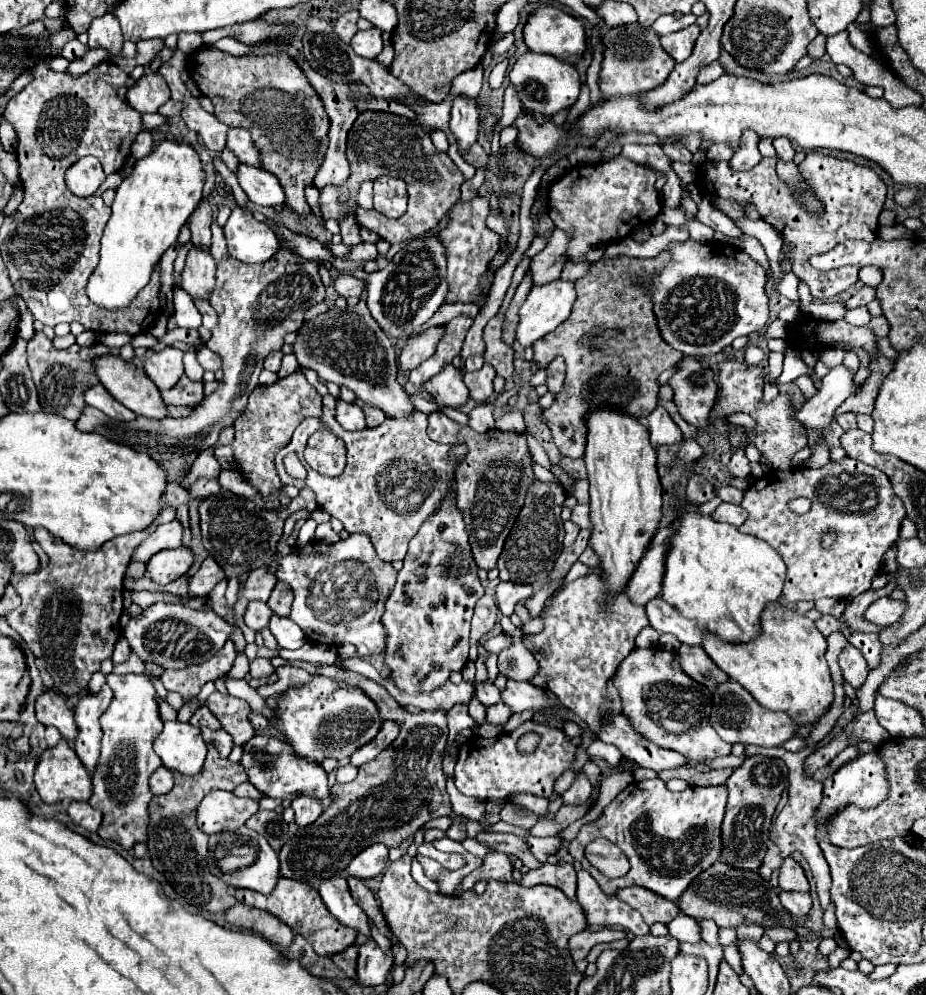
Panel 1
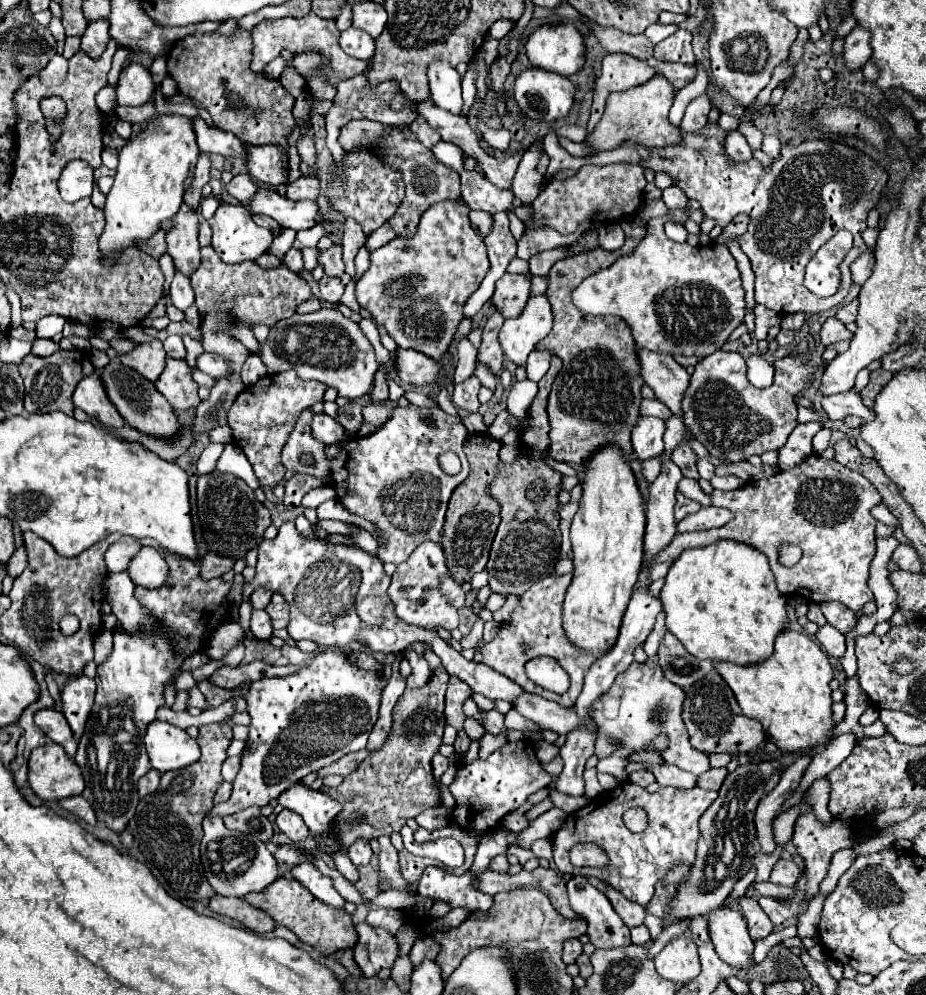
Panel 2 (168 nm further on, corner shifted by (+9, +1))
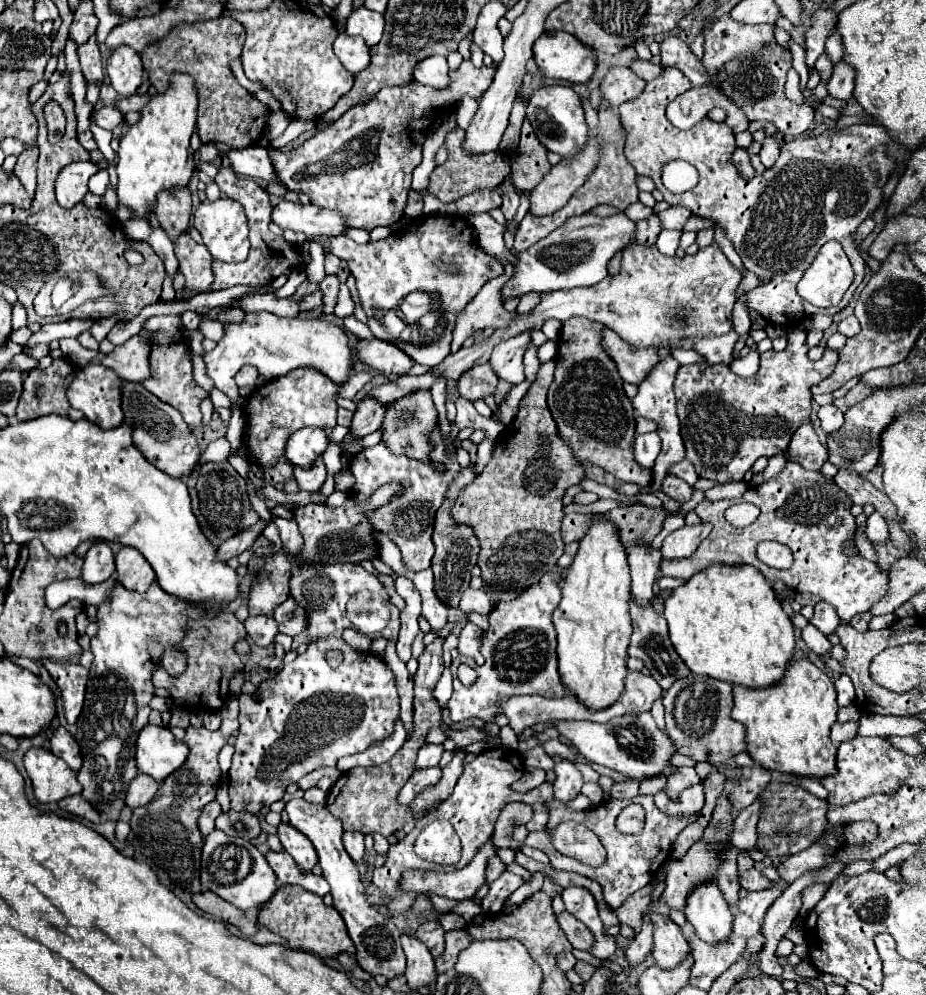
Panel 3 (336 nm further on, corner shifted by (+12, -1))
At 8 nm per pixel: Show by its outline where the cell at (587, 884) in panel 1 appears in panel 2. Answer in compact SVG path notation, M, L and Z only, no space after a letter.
M574 876L568 882L570 906L582 914L588 922L588 940L598 950L620 948L630 944L630 930L614 914L608 898L594 886L588 884L584 876Z

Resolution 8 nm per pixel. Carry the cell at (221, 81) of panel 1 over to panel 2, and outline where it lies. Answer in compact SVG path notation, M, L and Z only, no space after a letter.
M238 28L232 36L192 32L174 42L166 58L168 76L176 80L180 94L192 98L210 112L220 130L232 132L252 146L276 142L286 148L286 134L296 124L292 116L294 96L282 88L280 80L266 80L262 74L250 70L252 40L240 38L240 32L246 30Z

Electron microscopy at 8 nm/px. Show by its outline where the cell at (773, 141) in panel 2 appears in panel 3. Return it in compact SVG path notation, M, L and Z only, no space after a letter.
M767 136L765 142L763 142L763 146L761 146L759 156L761 156L763 166L765 166L765 168L771 168L771 166L775 164L775 160L779 158L779 144L777 144L777 140Z

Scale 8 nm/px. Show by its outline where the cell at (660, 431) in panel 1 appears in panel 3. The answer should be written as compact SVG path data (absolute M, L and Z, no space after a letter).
M657 432L637 434L635 444L633 444L633 452L635 452L635 460L643 468L653 468L653 462L659 456L659 434Z

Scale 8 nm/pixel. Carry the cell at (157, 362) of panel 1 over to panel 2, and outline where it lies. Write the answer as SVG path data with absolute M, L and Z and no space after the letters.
M148 340L148 342L136 344L134 350L120 356L120 362L124 366L136 370L150 382L156 382L156 378L164 370L164 360L166 360L166 352L160 340Z

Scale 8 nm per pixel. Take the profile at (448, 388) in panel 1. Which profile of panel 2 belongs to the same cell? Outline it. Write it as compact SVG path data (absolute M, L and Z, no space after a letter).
M396 348L394 370L398 372L400 380L414 384L414 386L422 386L422 384L438 382L440 366L432 358L426 358L422 352Z

